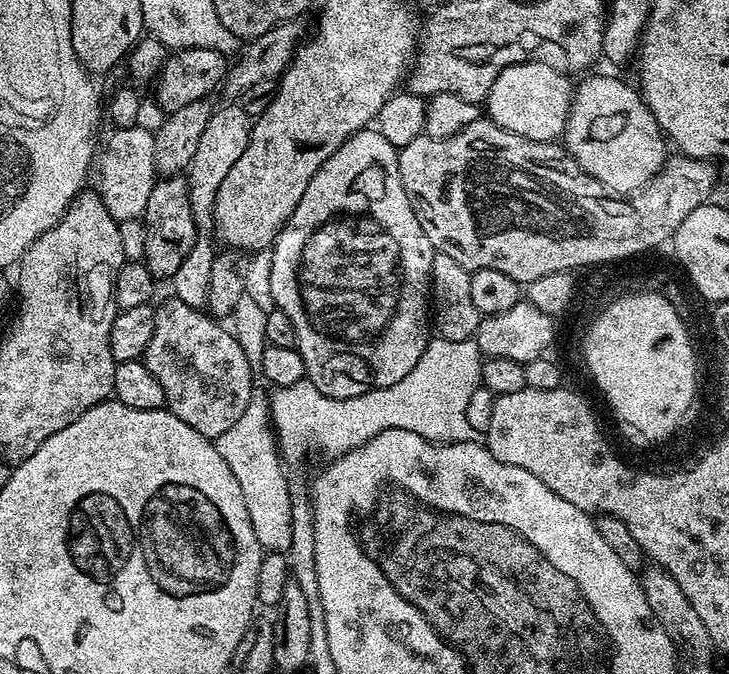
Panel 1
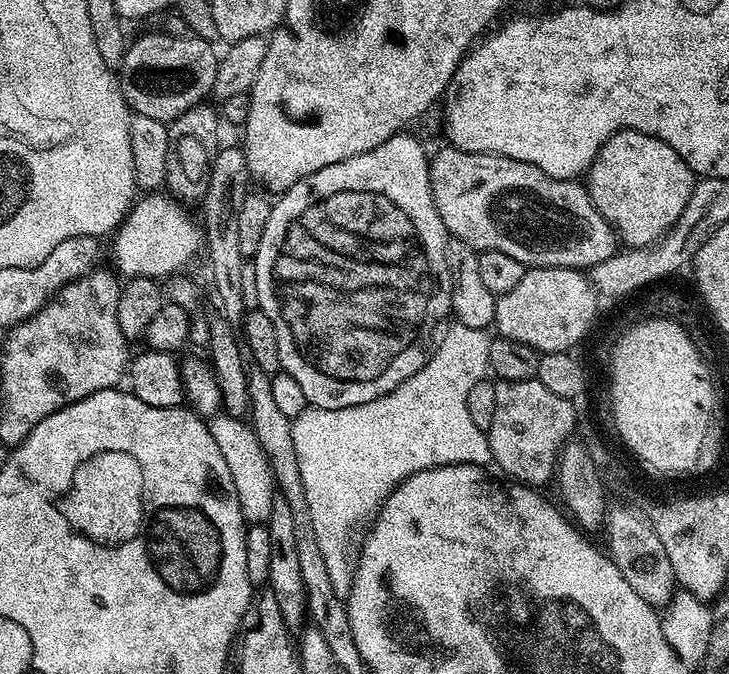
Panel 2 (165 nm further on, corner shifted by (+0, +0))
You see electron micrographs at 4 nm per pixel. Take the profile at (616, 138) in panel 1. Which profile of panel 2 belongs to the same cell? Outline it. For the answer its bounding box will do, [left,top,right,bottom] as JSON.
[586,128,697,248]

